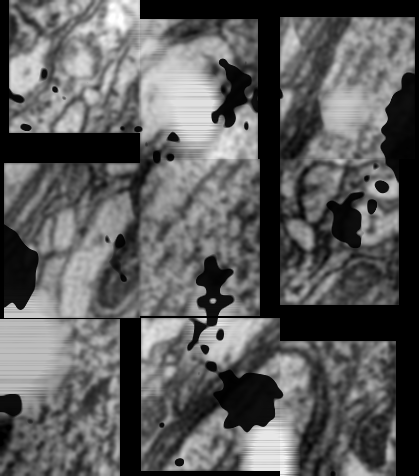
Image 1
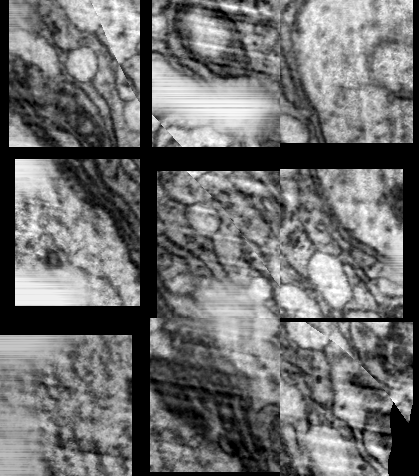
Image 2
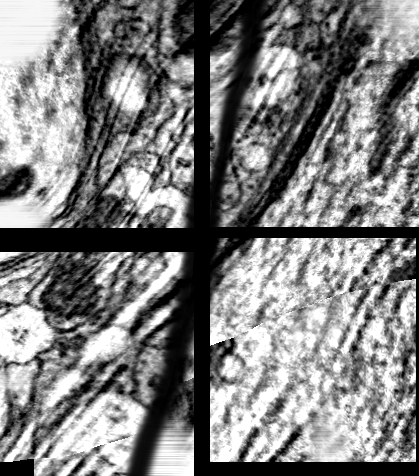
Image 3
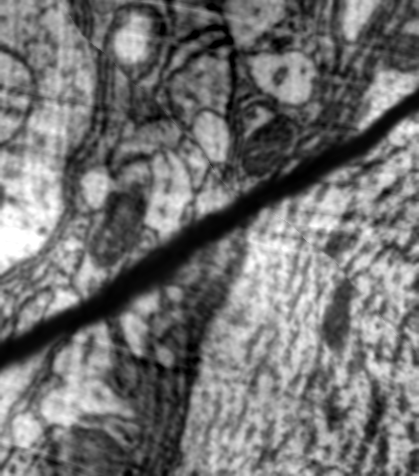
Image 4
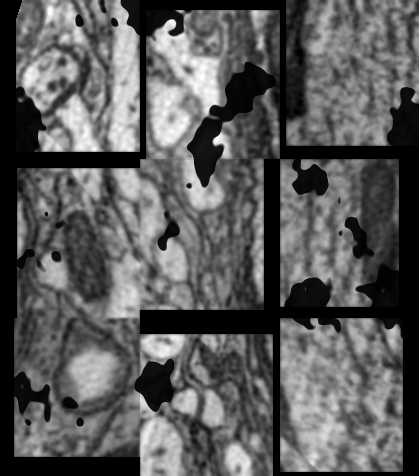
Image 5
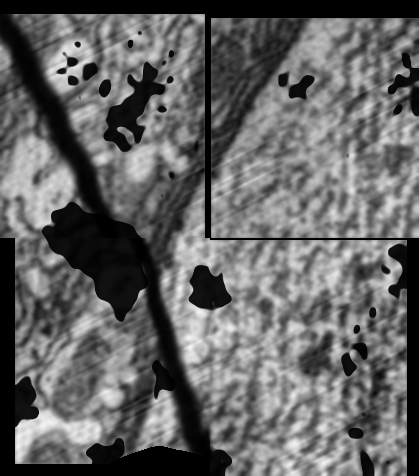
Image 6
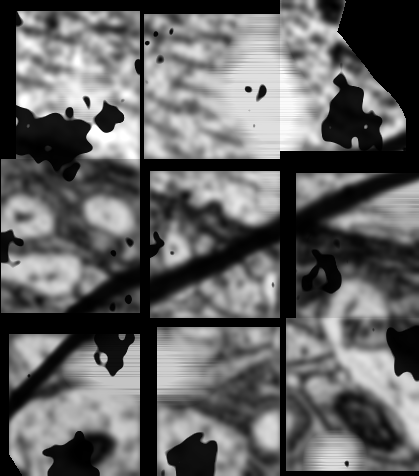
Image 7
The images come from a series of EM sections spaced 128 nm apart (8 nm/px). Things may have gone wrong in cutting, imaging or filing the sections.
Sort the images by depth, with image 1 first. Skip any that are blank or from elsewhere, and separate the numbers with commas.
1, 6, 2, 5, 4, 7, 3

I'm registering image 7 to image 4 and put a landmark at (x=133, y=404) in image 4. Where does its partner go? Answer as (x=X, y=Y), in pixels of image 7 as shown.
(x=29, y=180)

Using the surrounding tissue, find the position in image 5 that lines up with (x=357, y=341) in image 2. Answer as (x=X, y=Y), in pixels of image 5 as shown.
(x=97, y=106)

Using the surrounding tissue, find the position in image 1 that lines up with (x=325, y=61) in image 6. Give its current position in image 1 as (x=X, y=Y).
(x=237, y=432)

